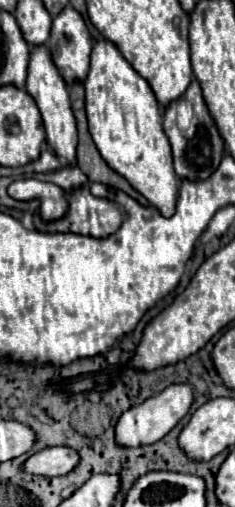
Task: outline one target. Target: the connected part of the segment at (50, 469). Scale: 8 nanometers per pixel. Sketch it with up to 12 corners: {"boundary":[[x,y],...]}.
{"boundary":[[68,446],[30,456],[24,470],[38,476],[66,476],[80,464]]}

